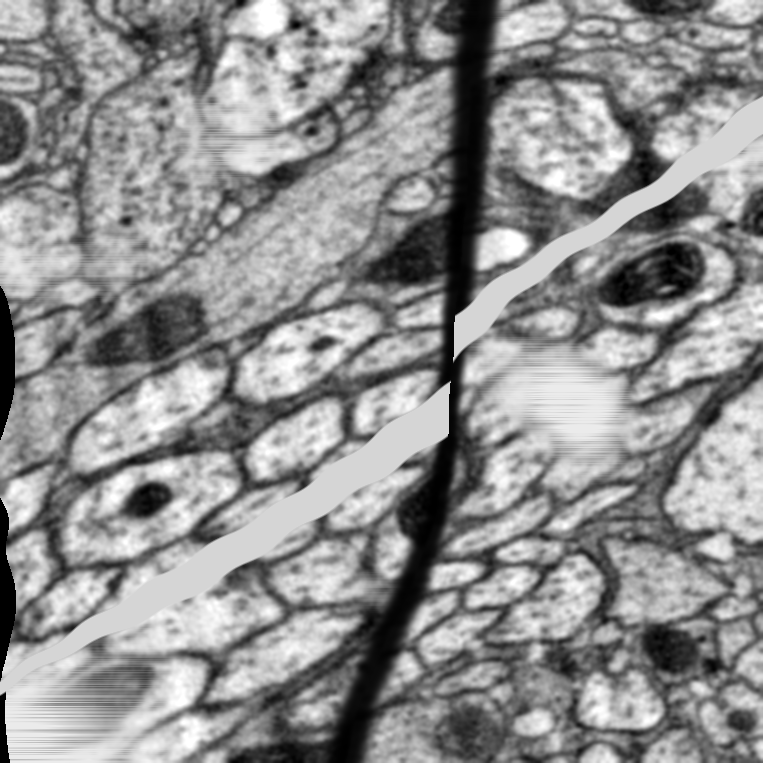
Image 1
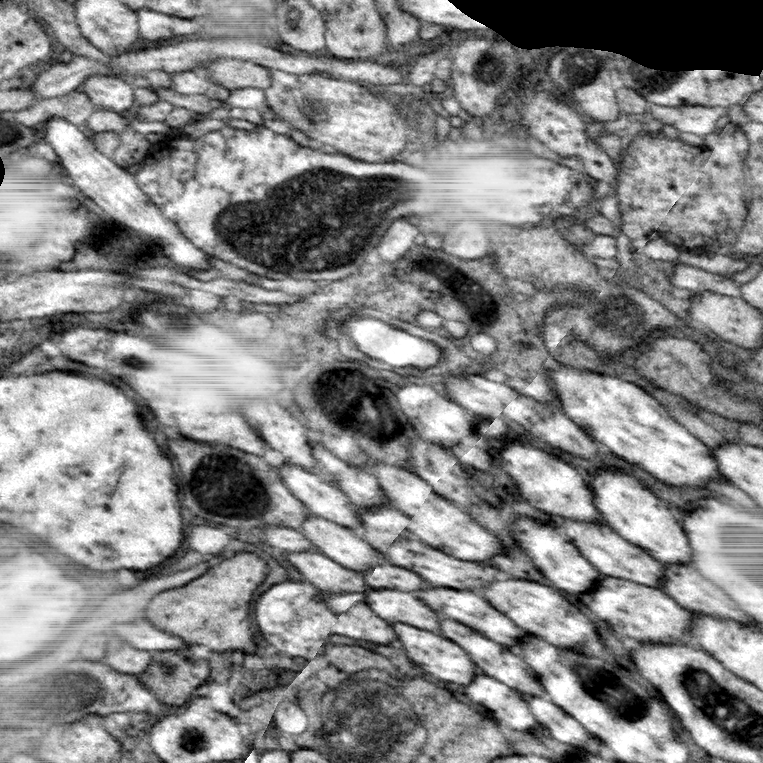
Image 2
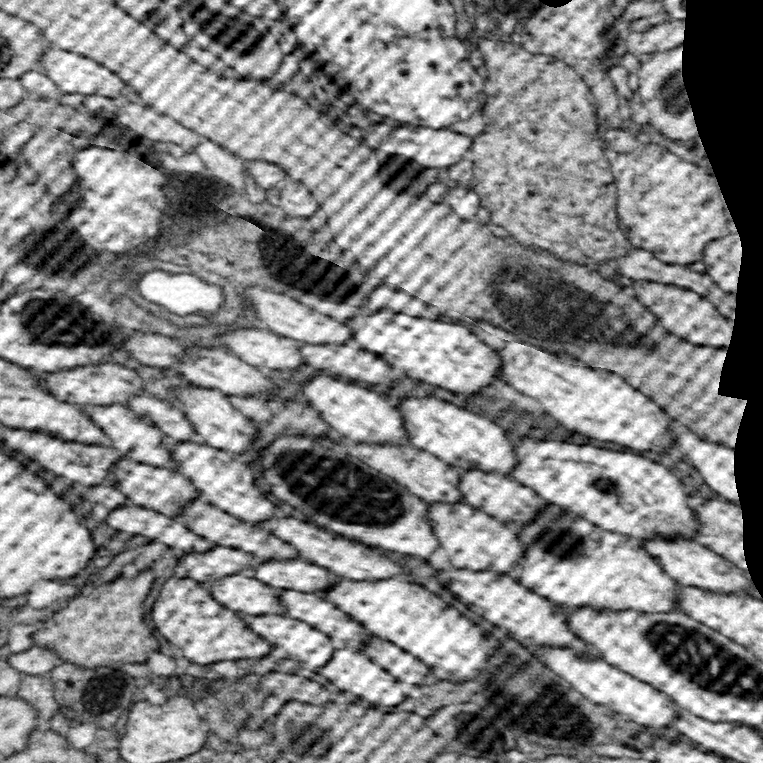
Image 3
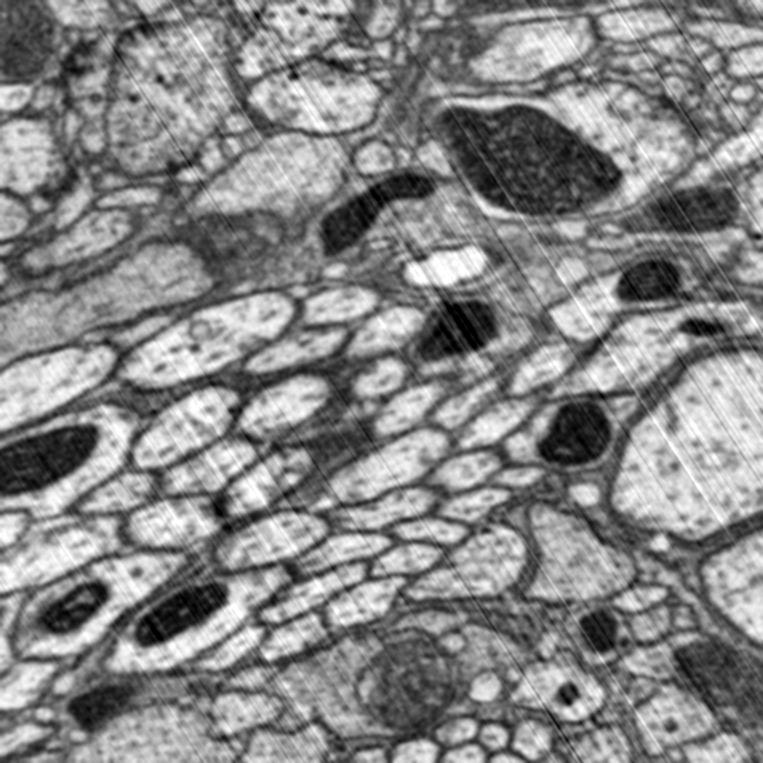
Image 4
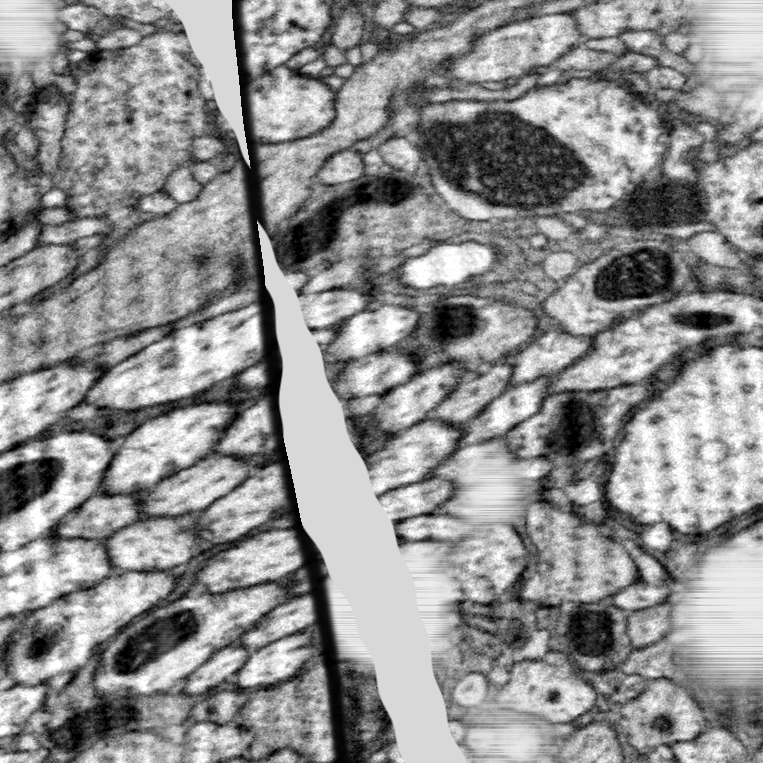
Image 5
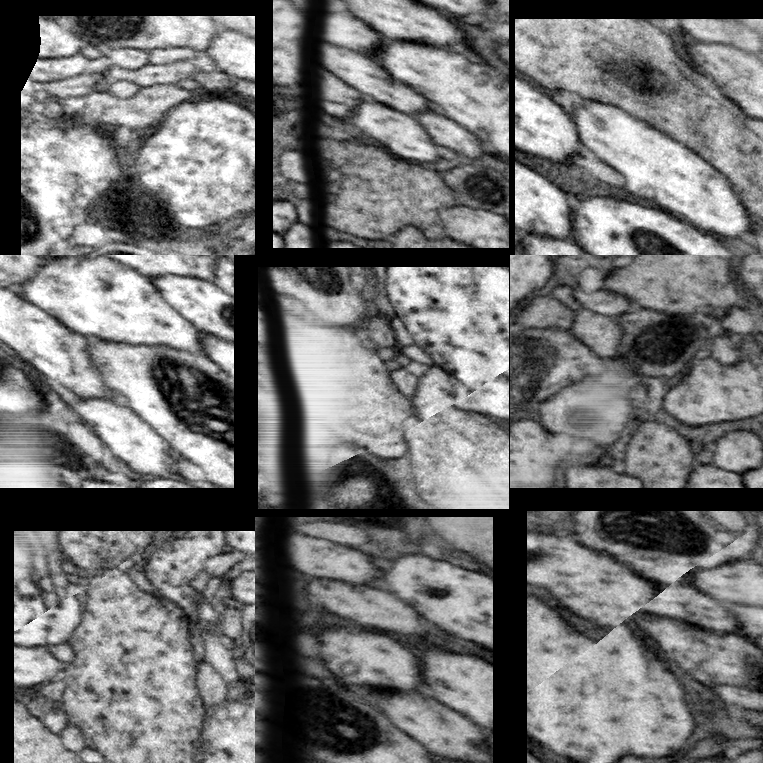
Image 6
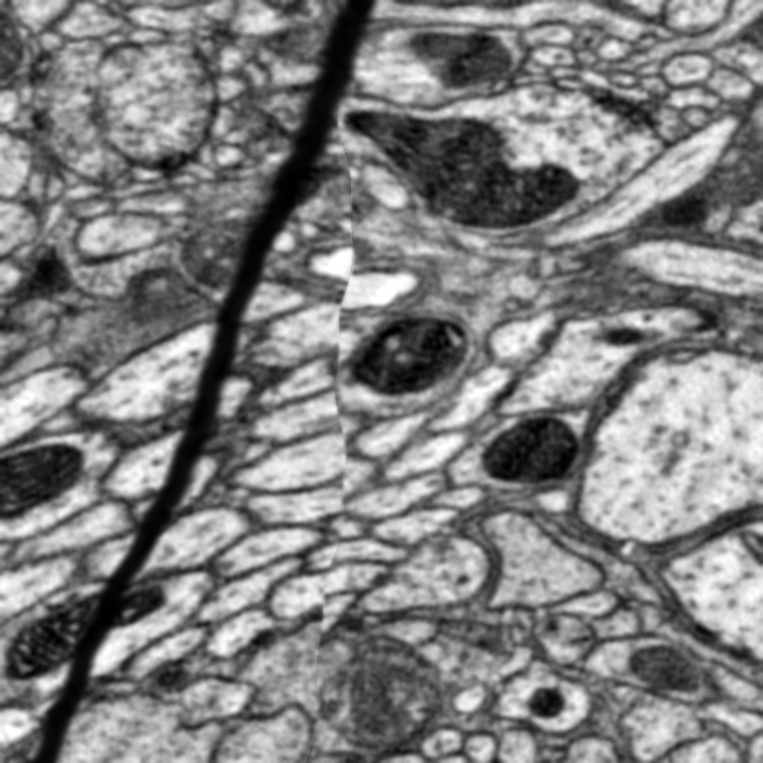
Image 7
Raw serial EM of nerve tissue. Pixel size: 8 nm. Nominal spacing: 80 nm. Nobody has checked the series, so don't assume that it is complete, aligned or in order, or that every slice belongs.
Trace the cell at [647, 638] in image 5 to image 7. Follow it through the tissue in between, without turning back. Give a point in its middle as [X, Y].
[623, 622]

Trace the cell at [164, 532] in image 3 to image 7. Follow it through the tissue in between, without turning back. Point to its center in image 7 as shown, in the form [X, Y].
[410, 529]

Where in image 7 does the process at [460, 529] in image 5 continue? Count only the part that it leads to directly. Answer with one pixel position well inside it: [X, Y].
[369, 549]

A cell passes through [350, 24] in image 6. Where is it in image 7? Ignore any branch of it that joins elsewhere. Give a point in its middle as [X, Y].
[259, 550]

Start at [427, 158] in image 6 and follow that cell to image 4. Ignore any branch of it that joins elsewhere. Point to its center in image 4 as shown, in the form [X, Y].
[293, 638]

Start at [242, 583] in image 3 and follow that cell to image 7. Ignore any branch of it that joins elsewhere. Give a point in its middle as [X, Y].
[357, 577]

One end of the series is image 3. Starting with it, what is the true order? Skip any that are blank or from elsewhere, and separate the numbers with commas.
3, 1, 6, 5, 4, 2, 7

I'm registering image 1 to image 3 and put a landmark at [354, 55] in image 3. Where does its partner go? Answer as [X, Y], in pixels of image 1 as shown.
[330, 56]

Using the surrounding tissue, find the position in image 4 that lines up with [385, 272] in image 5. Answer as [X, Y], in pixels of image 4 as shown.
[414, 267]

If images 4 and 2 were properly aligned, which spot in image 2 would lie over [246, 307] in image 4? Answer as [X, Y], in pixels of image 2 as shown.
[586, 380]

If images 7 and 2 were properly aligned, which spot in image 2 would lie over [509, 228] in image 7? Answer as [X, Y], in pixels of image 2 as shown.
[277, 271]

